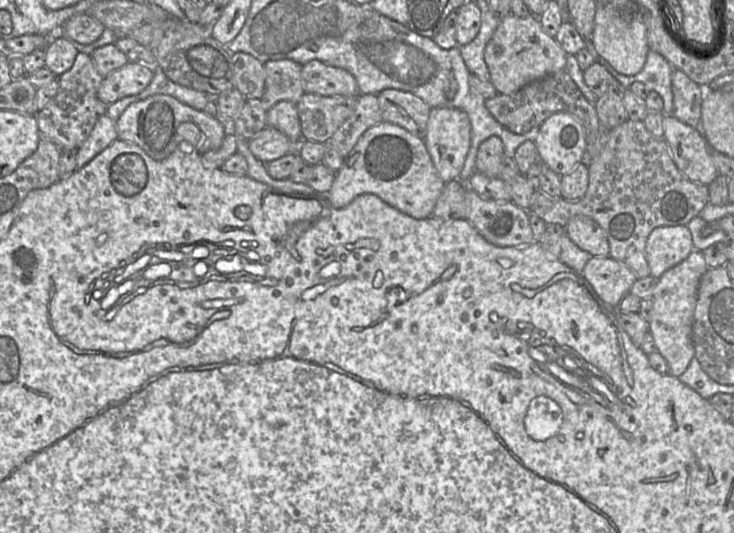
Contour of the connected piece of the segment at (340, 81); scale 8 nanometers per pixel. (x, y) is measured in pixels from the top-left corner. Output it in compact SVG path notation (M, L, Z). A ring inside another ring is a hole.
M311 60L302 65L301 78L307 93L347 97L361 95L357 81L350 72L320 60Z

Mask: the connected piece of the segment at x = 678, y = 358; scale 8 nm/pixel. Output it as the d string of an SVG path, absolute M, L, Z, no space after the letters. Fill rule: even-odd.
M693 250L678 265L667 270L657 280L651 299L648 331L653 336L657 352L667 361L669 374L680 377L695 356L692 341L693 316L701 277L708 270L701 251Z

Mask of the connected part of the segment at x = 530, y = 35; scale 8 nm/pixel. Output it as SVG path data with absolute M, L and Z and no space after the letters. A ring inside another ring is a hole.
M509 14L500 20L484 51L484 60L489 69L490 81L499 94L513 94L536 80L565 69L568 54L554 37L544 32L539 18L526 18Z

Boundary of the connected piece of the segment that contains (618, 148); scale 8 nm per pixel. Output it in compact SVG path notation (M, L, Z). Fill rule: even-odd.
M627 120L611 129L607 142L600 154L589 161L589 184L585 195L579 200L566 200L536 190L532 195L529 212L536 214L546 224L556 223L566 226L575 216L586 216L596 222L606 233L609 256L630 268L637 279L650 276L645 246L651 231L661 226L687 225L698 216L709 203L708 186L689 180L677 168L668 144L664 139L655 138L645 127L643 121Z

